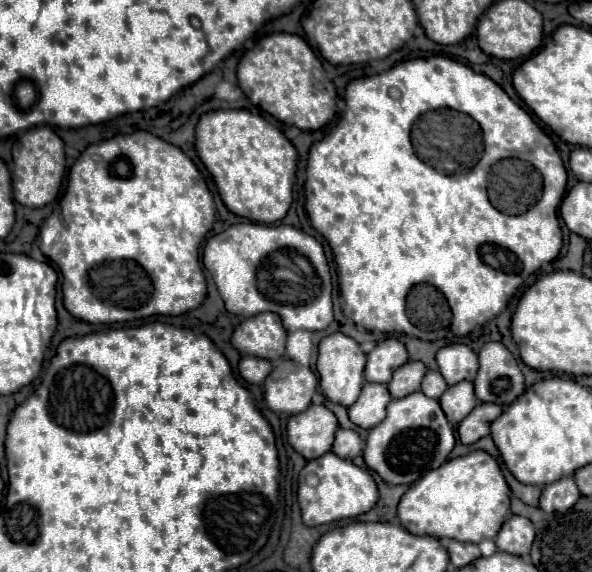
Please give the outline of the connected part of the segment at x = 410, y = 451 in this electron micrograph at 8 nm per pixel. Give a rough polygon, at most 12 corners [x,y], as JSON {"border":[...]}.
{"border":[[422,392],[392,400],[364,462],[390,486],[440,468],[454,430]]}

